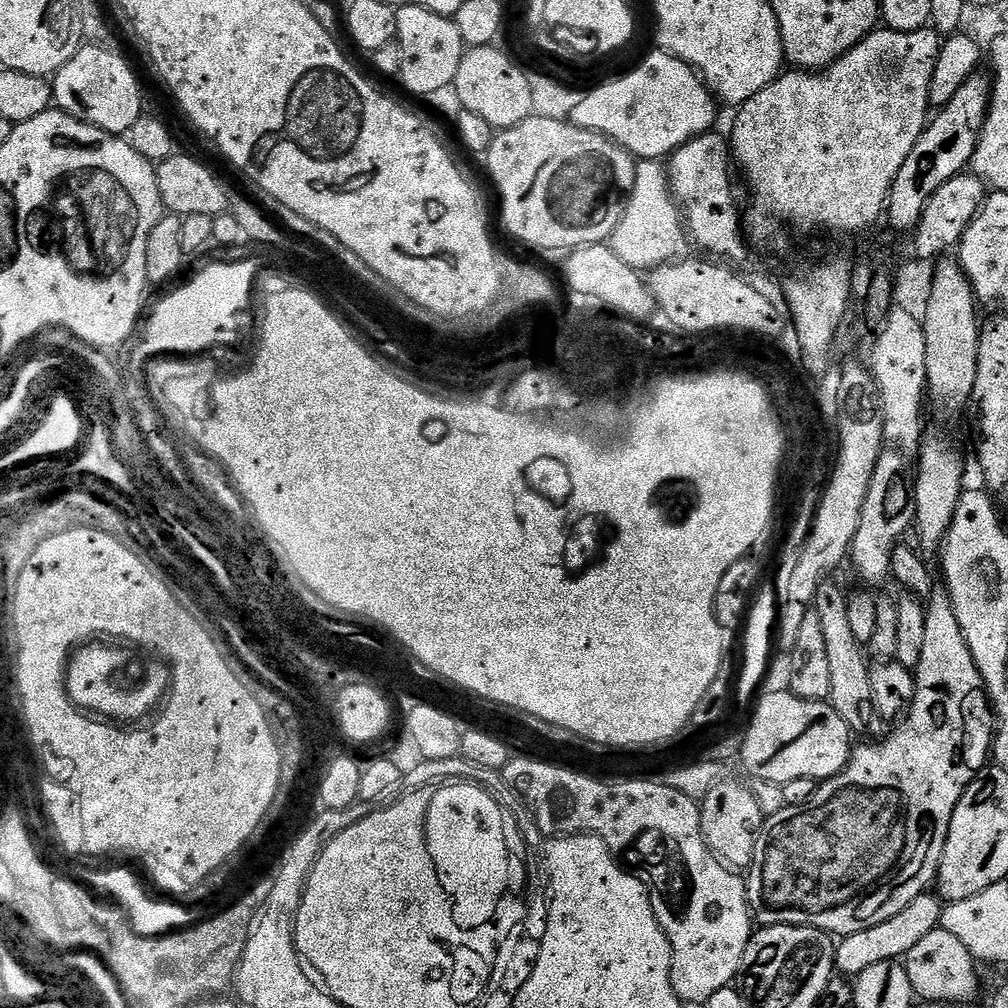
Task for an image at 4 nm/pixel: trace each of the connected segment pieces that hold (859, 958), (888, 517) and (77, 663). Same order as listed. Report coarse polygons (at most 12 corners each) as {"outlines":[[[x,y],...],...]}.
{"outlines":[[[939,895],[836,946],[835,971],[855,978],[899,961],[940,927]],[[880,453],[851,563],[867,587],[891,579],[916,518],[915,469]],[[88,642],[68,661],[68,697],[120,726],[147,721],[170,691],[149,659],[131,688],[132,656]]]}

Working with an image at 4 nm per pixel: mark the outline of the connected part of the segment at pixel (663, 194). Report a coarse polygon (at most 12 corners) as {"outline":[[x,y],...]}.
{"outline":[[640,160],[610,237],[622,262],[655,270],[690,236],[665,165]]}

